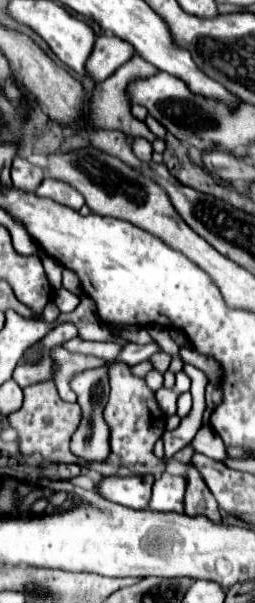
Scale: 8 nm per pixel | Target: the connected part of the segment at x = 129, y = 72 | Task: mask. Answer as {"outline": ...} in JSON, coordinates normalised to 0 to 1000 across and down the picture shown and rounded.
{"outline":[[[522,93],[498,106],[482,106],[482,109],[475,109],[443,126],[427,126],[404,139],[380,139],[396,149],[365,153],[365,156],[357,156],[357,166],[349,166],[349,196],[357,196],[357,202],[380,206],[380,209],[404,209],[404,212],[490,212],[490,219],[498,219],[506,226],[561,226],[561,229],[576,229],[584,235],[600,235],[616,226],[600,226],[600,222],[584,219],[584,212],[569,209],[569,202],[522,196],[514,186],[506,186],[514,172],[506,172],[506,163],[498,163],[498,156],[490,156],[490,139],[498,139],[506,133],[537,129],[537,126],[584,126],[584,123],[608,123],[608,119],[616,119],[608,109],[592,109],[584,103],[569,103],[569,100],[545,96],[545,93]]]}

